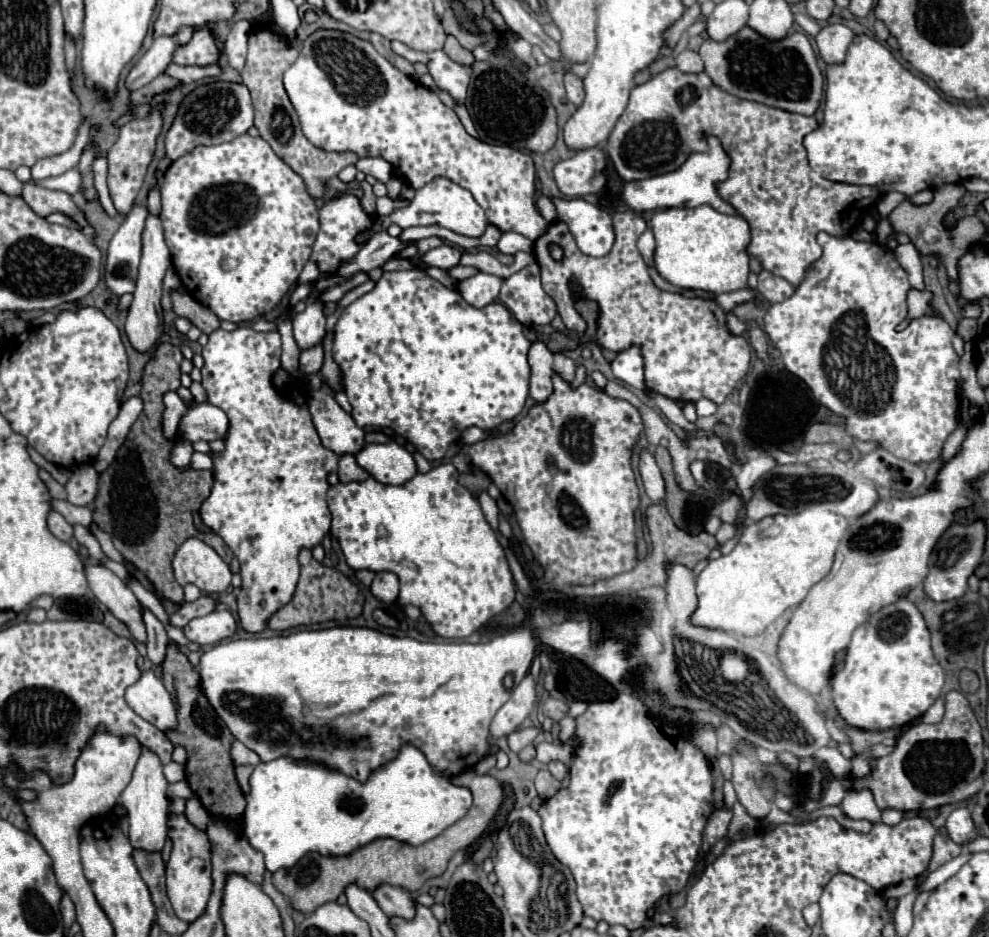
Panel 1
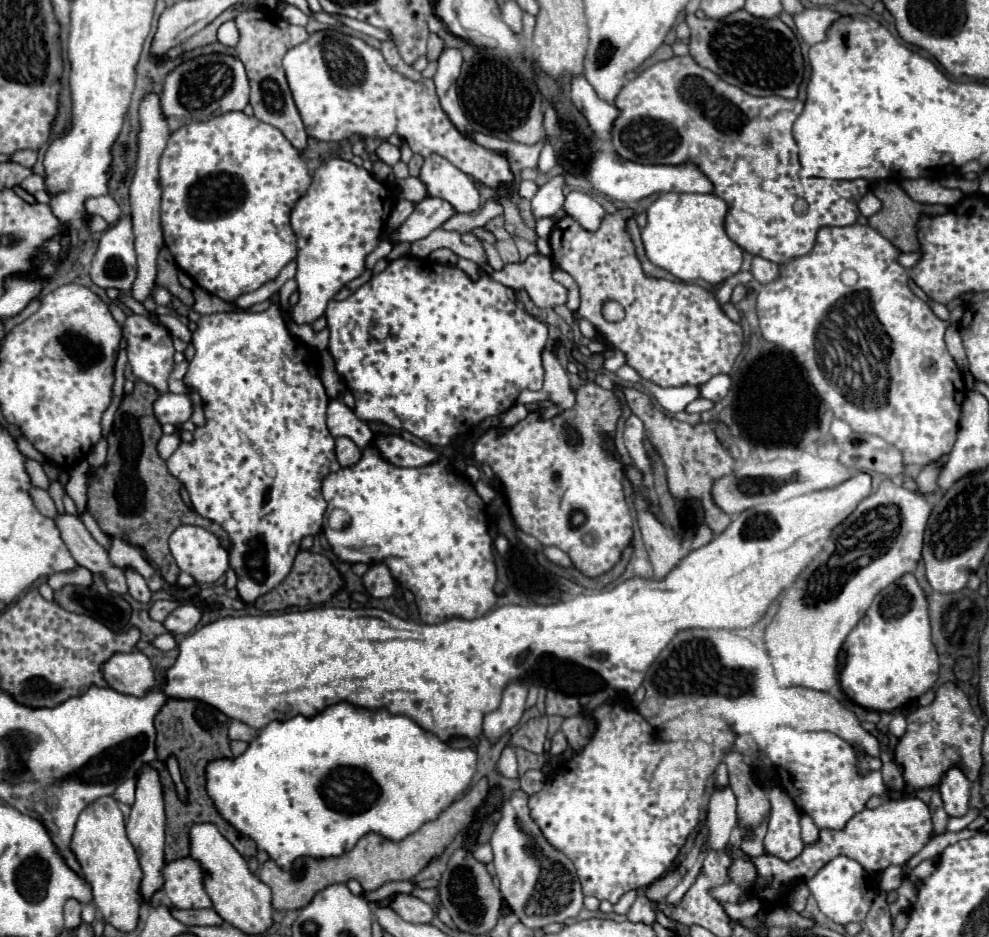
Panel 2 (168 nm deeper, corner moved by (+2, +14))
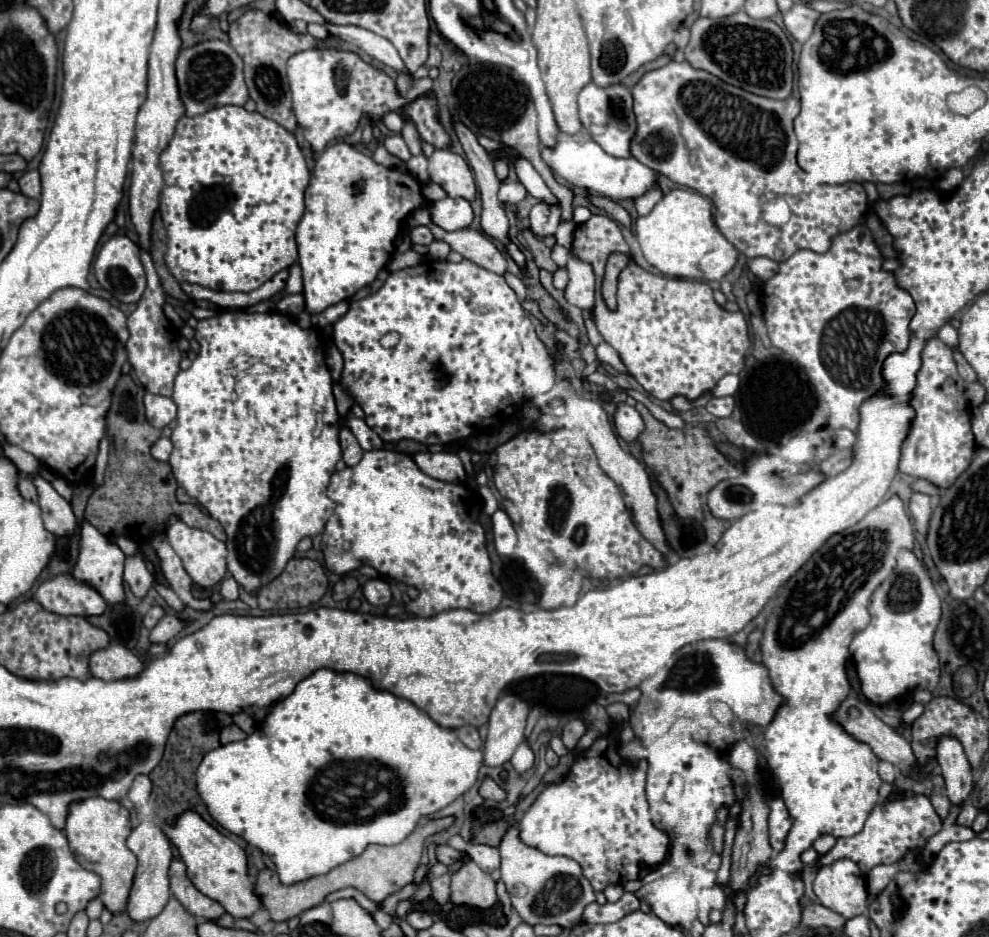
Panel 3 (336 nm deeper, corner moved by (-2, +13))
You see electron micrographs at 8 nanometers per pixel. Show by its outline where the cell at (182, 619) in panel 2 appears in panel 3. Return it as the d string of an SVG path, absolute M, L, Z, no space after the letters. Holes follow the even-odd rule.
M164 615L160 623L150 631L150 641L152 643L166 643L174 639L182 629L186 627L186 621L180 619L178 615Z

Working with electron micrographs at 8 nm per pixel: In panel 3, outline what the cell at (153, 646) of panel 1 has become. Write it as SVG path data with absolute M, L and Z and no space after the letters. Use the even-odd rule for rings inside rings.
M132 555L126 559L124 567L124 581L130 585L132 593L142 599L148 595L148 589L152 587L152 575L146 569L146 559L142 555Z

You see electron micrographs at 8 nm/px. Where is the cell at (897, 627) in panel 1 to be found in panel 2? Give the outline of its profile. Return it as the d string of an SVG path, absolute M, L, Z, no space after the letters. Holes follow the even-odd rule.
M904 574L874 598L874 604L866 612L866 618L862 618L860 624L848 634L846 666L840 672L840 684L846 696L856 704L876 712L892 712L896 708L902 708L906 702L912 702L924 692L928 692L938 680L938 668L940 668L938 652L930 640L926 594L920 588L914 574Z

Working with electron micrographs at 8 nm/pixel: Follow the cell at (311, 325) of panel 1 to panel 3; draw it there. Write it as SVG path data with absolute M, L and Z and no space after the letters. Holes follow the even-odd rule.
M340 141L330 145L316 159L310 185L306 187L306 211L296 229L298 263L304 277L304 299L310 315L352 297L358 289L372 283L378 271L394 253L394 239L402 231L404 219L418 207L426 207L420 193L420 183L406 169L388 169L374 163L368 155L356 151L352 145Z

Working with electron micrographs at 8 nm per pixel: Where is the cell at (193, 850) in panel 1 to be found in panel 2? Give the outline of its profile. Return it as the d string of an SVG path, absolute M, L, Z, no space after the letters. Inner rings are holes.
M182 858L166 864L164 892L178 910L212 908L212 900L204 890L204 872L192 858Z

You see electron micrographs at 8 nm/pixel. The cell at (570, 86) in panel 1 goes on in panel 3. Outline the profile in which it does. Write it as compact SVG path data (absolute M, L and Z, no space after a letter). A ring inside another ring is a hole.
M588 83L578 95L578 109L582 127L606 153L614 157L630 157L630 139L636 133L636 121L632 111L632 95L624 85L610 85L602 89Z

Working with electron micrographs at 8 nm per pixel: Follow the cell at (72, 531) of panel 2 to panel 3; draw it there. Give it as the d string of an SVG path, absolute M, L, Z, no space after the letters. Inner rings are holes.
M34 477L34 483L40 495L38 505L42 509L44 527L56 537L72 537L76 533L78 521L76 521L76 515L72 513L70 503L62 499L46 479Z

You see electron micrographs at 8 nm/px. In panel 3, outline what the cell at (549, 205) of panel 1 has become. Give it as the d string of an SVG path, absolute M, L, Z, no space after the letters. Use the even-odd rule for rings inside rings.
M502 183L498 191L498 199L502 203L520 203L526 197L526 189L520 183Z

